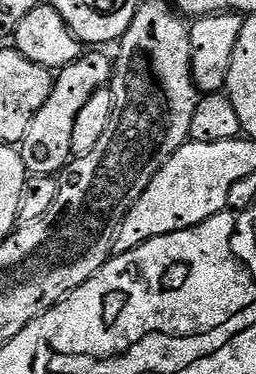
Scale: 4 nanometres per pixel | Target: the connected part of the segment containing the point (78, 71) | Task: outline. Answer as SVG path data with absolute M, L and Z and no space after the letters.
M87 52L71 65L57 70L48 103L44 103L40 111L36 111L36 119L32 119L32 127L28 127L28 135L24 135L20 142L22 162L26 164L27 174L48 177L65 170L68 164L68 143L72 139L76 115L80 115L84 103L92 99L96 90L107 88L112 80L111 58L109 61L102 53L105 52Z

